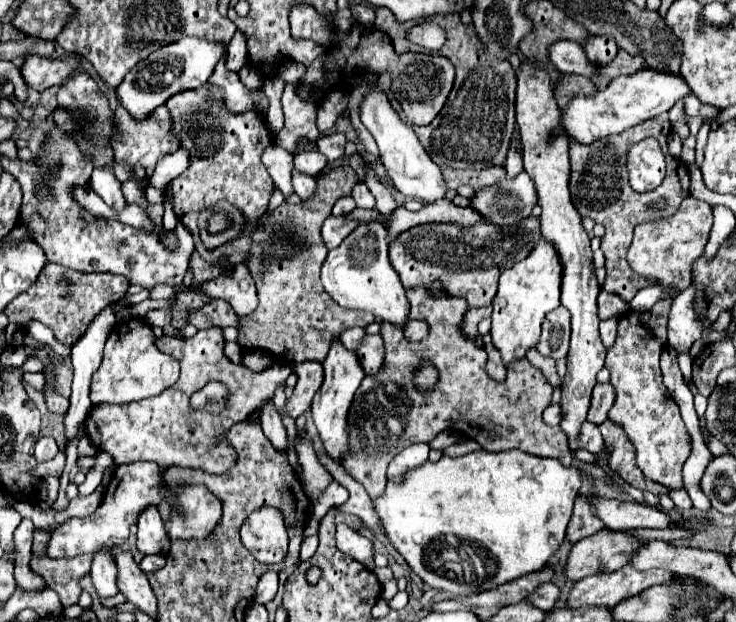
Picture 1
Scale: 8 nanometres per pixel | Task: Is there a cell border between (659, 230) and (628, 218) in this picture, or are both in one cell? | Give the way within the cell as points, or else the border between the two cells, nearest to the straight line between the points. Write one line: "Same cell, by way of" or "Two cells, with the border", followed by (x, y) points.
Two cells, with the border (627, 260), (627, 251), (632, 243), (635, 227), (645, 221), (658, 221), (662, 217), (672, 217), (678, 211), (682, 202)

